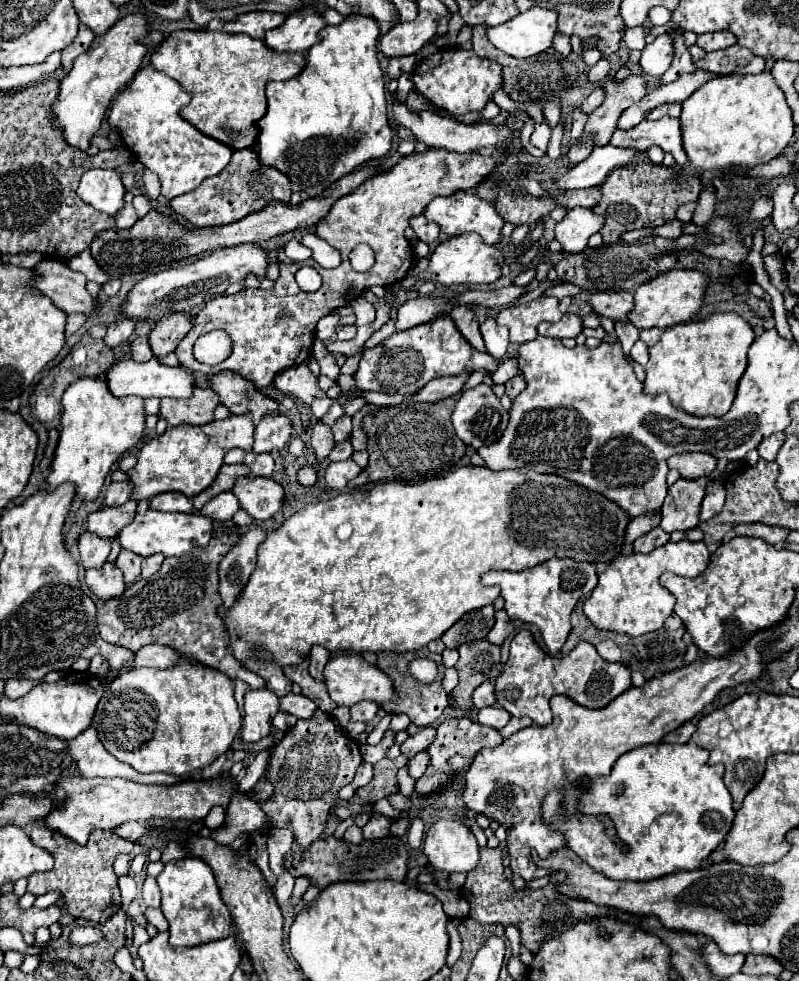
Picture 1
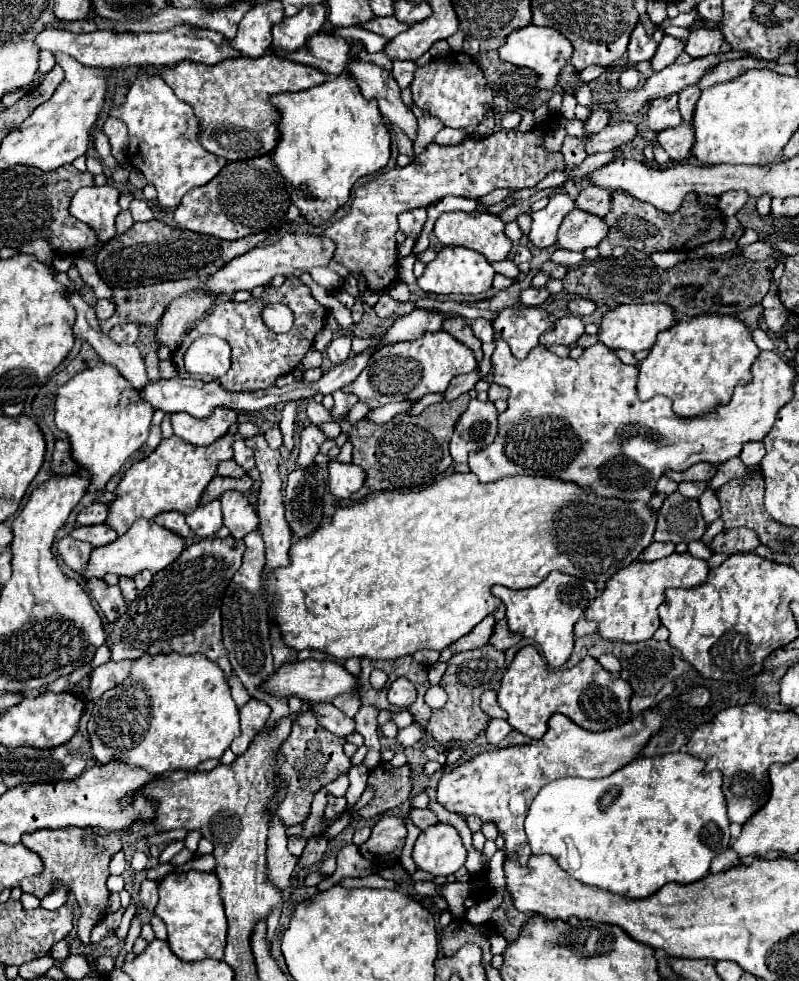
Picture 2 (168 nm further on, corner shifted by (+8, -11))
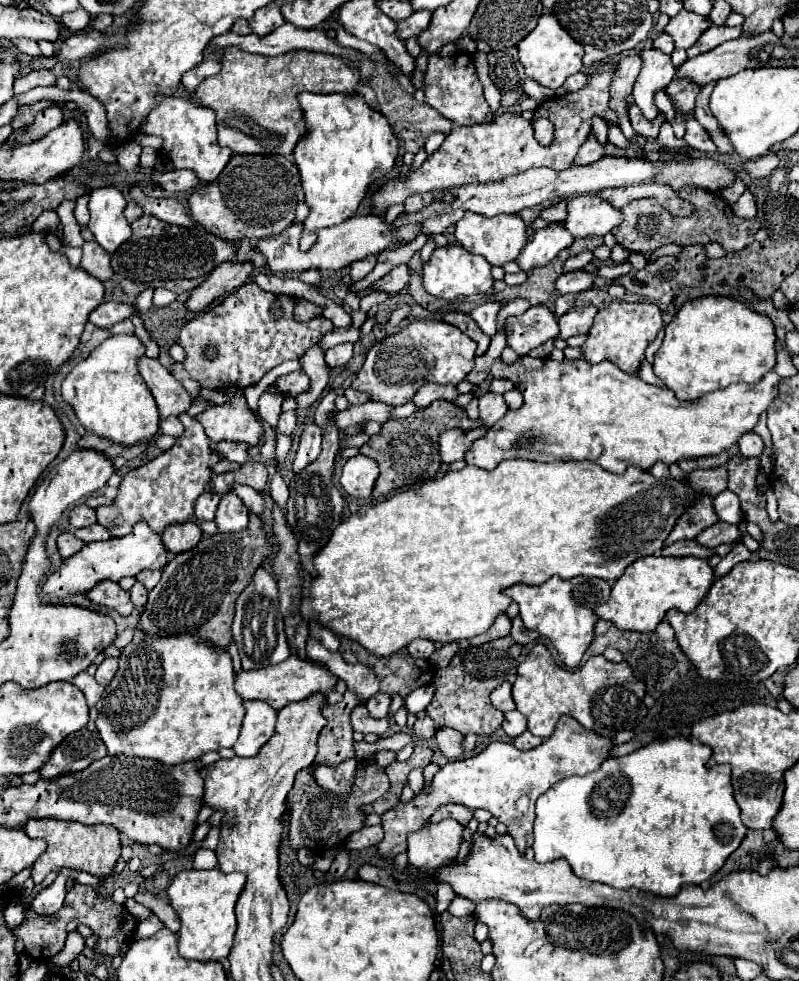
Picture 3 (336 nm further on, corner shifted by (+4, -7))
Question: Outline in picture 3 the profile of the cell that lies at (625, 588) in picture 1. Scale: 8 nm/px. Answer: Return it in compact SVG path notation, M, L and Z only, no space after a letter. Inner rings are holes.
M646 556L644 560L636 560L636 564L630 564L624 570L624 576L620 576L620 580L616 580L616 584L612 586L610 598L596 610L596 614L604 620L610 620L620 630L654 632L670 608L692 612L700 604L712 582L714 570L708 560L700 560L696 556Z

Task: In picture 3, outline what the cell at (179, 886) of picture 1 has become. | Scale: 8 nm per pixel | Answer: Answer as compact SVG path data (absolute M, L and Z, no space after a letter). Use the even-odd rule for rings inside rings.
M218 868L212 870L186 870L178 872L168 886L168 900L180 918L178 952L192 960L224 960L230 954L236 932L234 904L246 882L244 874L224 874Z

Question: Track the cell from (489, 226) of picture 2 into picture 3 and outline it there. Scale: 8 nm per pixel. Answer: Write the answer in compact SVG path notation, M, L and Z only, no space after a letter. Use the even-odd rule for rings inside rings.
M464 212L462 220L454 224L454 238L472 254L484 256L492 266L504 266L510 260L516 260L526 244L526 224L518 214L502 214L494 218L480 216L476 212Z

